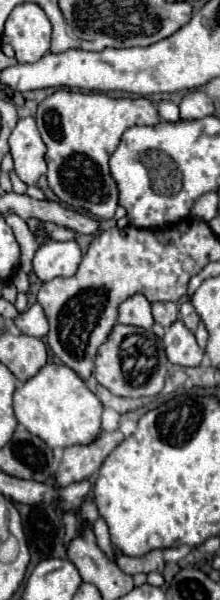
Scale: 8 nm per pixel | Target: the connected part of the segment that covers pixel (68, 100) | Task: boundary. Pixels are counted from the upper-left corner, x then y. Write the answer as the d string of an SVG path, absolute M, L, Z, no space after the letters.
M58 90L52 96L48 96L44 102L38 104L34 118L36 118L36 126L40 130L40 136L46 144L44 160L48 164L46 176L48 176L50 190L62 202L66 202L74 208L84 208L92 216L98 216L98 218L112 218L114 210L118 208L118 190L116 190L116 184L114 184L114 180L110 178L110 172L108 172L108 156L118 146L120 136L126 128L130 128L134 124L152 126L152 124L160 122L154 104L146 98L142 98L142 96L140 98L110 98L110 96L100 94L100 92L82 94L82 92Z

